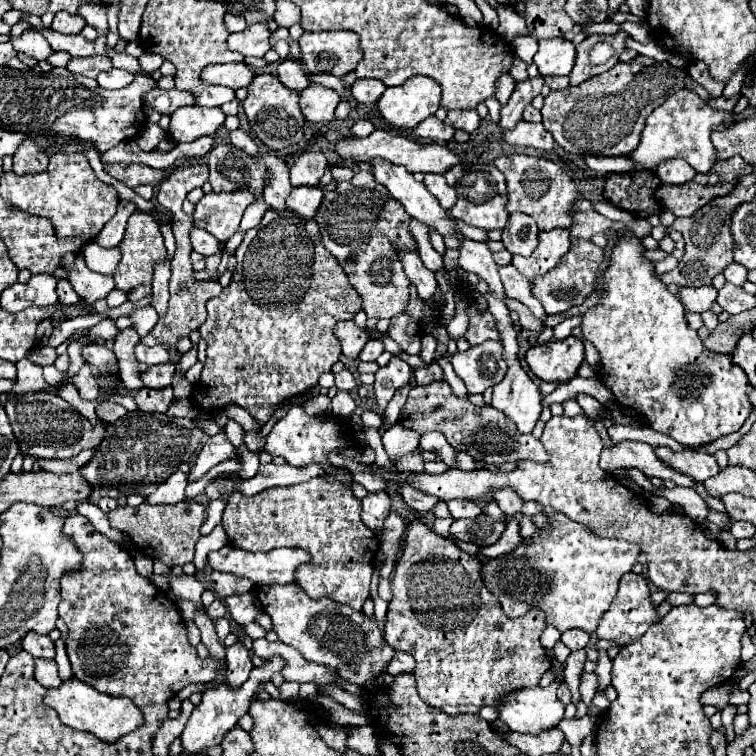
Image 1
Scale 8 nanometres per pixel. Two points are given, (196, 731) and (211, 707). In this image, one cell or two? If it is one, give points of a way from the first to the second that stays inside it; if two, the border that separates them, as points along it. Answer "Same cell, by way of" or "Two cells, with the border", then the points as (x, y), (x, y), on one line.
Same cell, by way of (205, 722)

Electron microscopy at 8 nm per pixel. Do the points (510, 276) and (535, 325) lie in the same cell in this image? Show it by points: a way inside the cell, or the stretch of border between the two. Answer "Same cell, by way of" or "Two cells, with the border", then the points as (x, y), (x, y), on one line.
Two cells, with the border (507, 298), (513, 298), (522, 302), (536, 318), (543, 321)

